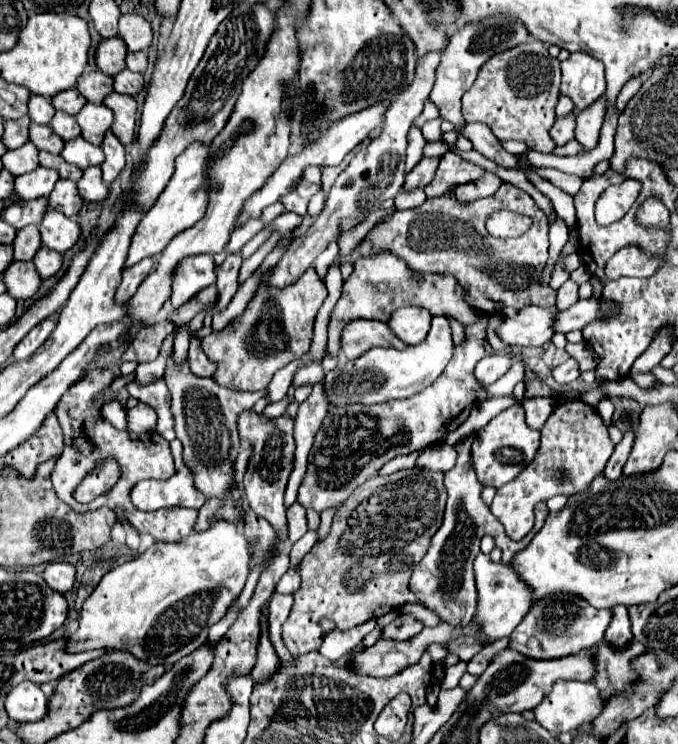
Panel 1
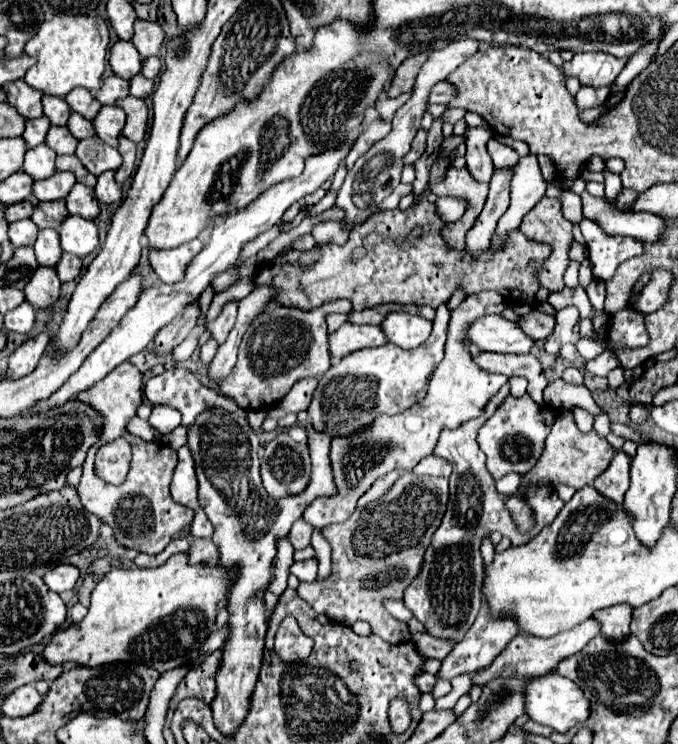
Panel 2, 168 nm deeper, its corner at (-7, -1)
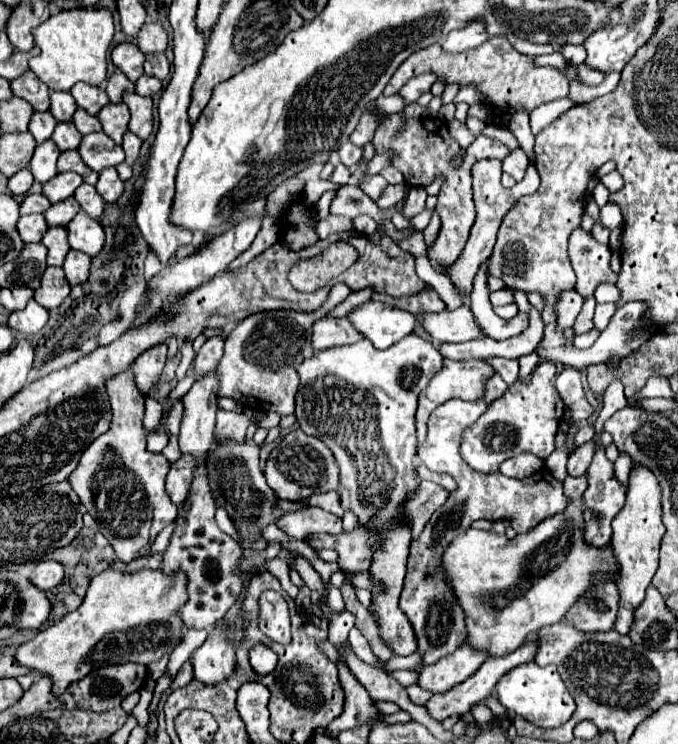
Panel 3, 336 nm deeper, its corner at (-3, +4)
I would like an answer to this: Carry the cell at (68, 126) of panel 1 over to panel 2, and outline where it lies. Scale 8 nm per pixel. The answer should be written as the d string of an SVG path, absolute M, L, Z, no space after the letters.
M71 114L69 122L67 122L67 128L71 130L71 134L77 138L77 140L83 140L83 138L89 138L95 134L95 128L91 124L91 120L83 118L81 114Z

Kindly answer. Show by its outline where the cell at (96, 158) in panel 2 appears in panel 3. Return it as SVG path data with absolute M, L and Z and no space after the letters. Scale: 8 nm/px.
M89 133L83 135L81 145L77 149L81 153L83 163L93 169L93 171L101 171L107 167L115 167L125 159L125 153L121 149L121 145L117 145L113 139L109 139L105 133Z

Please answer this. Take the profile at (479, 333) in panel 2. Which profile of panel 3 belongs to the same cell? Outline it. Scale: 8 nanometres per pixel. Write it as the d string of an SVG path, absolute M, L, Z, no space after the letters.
M459 307L455 311L443 309L441 313L425 313L421 325L433 339L443 343L461 343L485 337L469 307Z

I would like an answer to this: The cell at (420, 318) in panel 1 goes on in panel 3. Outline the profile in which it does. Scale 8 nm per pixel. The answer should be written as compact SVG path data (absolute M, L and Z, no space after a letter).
M379 301L363 303L353 313L349 313L347 319L351 319L353 327L359 329L359 333L363 333L377 349L395 345L403 337L411 335L419 325L417 317L411 313Z

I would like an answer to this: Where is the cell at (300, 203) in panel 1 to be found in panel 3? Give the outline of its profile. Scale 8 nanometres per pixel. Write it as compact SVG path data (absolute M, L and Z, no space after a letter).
M325 191L325 193L321 195L321 199L315 203L313 211L315 211L317 219L325 219L325 217L329 215L329 203L331 203L333 197L335 197L335 191Z

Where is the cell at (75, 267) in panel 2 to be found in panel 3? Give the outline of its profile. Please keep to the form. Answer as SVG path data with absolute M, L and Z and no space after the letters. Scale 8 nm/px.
M69 251L67 257L65 257L65 263L63 263L63 271L65 271L65 277L71 285L79 285L79 283L85 283L87 281L87 275L89 275L89 263L91 263L91 257L81 253L81 251Z

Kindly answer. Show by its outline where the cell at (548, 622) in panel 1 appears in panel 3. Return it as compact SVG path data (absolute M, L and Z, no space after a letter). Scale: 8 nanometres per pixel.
M535 639L535 641L523 643L517 651L511 651L511 653L505 653L505 655L499 655L499 657L487 657L487 661L485 661L469 679L465 679L463 683L455 685L453 689L449 689L449 691L445 691L445 693L433 695L433 697L427 701L425 707L427 707L429 713L431 713L435 719L439 719L439 721L443 721L445 717L449 717L449 715L453 715L453 713L461 713L461 715L467 713L473 703L479 703L479 701L487 699L487 697L493 693L495 683L497 683L507 671L511 671L511 669L515 669L515 667L519 667L519 665L523 665L523 663L535 661L537 649L539 649L539 641Z

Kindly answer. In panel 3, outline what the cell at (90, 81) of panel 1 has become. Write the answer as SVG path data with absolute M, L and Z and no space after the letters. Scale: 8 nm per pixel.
M115 71L115 73L107 79L105 91L107 91L111 103L121 103L123 91L133 91L133 83L131 83L121 71Z

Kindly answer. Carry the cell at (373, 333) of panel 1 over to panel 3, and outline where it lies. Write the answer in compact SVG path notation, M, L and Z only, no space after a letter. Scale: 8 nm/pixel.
M323 317L313 327L313 347L315 351L323 351L329 347L339 345L351 345L361 341L363 335L351 325L349 319L335 319L335 317Z

